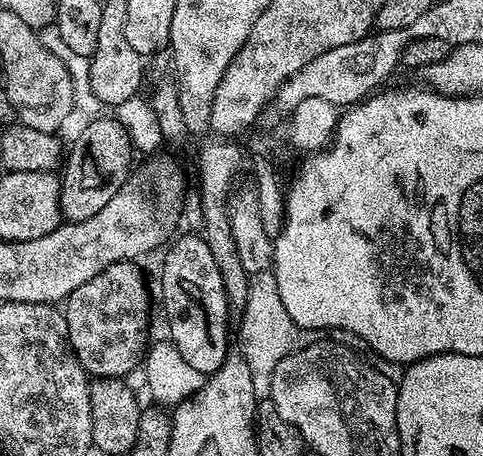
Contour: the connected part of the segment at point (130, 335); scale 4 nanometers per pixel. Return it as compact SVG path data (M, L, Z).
M132 260L115 262L107 270L95 274L91 282L83 282L83 286L79 286L63 301L69 345L90 377L125 378L128 377L128 372L142 367L147 355L147 345L150 343L149 288L145 285L145 276L139 265L140 263Z

